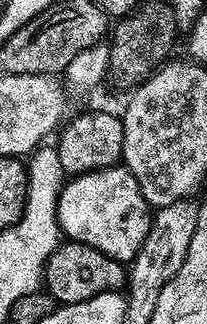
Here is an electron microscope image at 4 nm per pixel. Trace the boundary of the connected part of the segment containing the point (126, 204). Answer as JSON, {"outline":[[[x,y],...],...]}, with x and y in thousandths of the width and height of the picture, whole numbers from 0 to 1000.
{"outline":[[[570,503],[319,556],[280,605],[275,688],[329,741],[396,744],[536,799],[623,812],[720,722],[729,636],[691,614],[633,528]]]}

